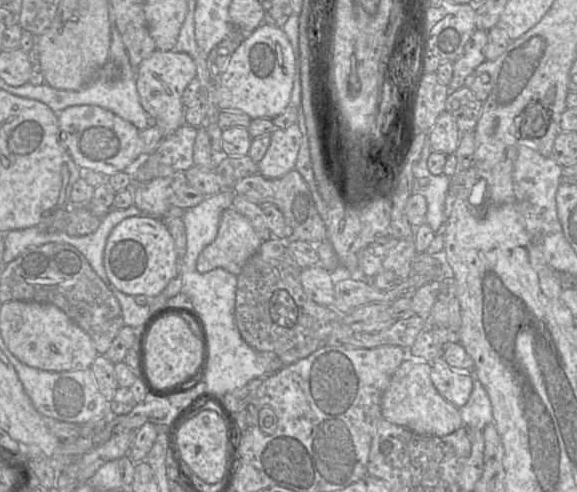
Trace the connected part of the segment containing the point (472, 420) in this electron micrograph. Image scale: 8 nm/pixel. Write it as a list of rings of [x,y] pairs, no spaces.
[[[473,375],[473,390],[468,402],[459,408],[464,426],[482,431],[493,423],[490,398],[481,382]]]

